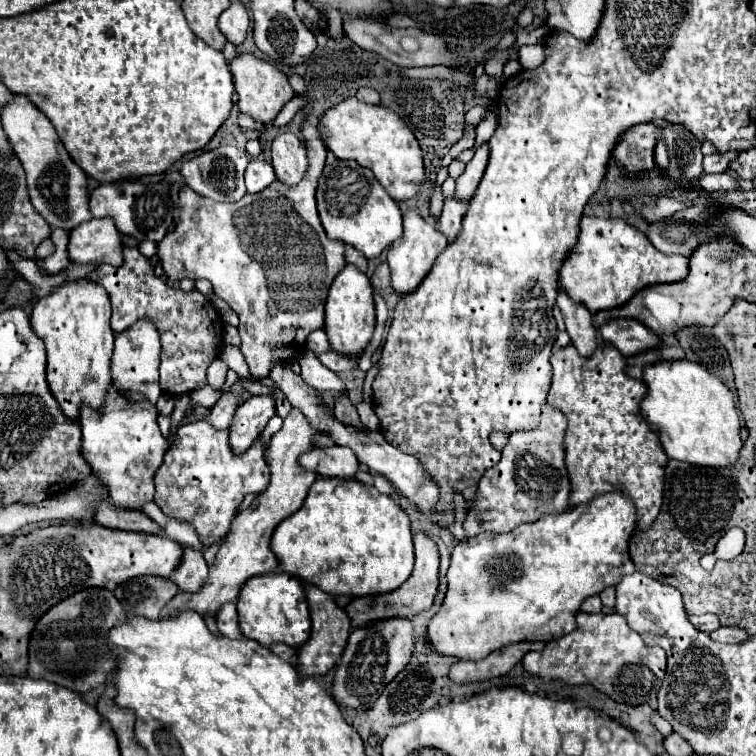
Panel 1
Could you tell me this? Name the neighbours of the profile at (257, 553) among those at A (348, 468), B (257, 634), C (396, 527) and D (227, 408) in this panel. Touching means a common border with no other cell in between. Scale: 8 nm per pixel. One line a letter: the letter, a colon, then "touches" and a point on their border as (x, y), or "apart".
A: touches (302, 465)
B: touches (249, 579)
C: touches (285, 519)
D: apart

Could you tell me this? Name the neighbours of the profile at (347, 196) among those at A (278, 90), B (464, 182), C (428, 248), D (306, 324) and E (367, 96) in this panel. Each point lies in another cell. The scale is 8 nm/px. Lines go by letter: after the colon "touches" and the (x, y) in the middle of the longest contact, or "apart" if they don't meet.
A: apart
B: apart
C: touches (401, 231)
D: touches (318, 212)
E: apart

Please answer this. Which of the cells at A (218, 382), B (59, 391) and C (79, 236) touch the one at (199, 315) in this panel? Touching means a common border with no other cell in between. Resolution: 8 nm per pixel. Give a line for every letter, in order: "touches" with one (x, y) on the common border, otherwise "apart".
A: touches (207, 369)
B: touches (109, 300)
C: touches (114, 265)

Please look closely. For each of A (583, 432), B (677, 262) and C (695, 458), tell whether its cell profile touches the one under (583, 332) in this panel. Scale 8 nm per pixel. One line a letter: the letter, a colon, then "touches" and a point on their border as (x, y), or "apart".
A: touches (581, 353)
B: touches (577, 302)
C: apart

